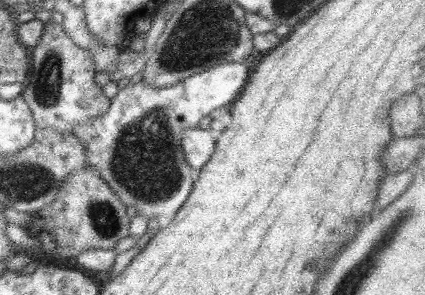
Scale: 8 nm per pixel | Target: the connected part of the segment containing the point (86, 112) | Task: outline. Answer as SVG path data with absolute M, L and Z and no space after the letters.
M61 24L44 25L35 46L27 49L32 66L21 94L30 110L34 125L51 129L58 135L72 136L75 125L88 125L95 117L106 113L110 100L95 82L95 69L87 49L80 49L62 31Z

